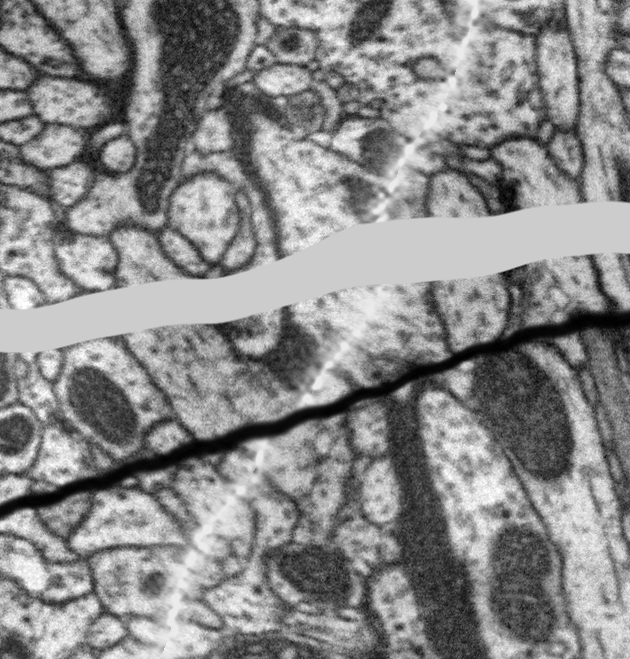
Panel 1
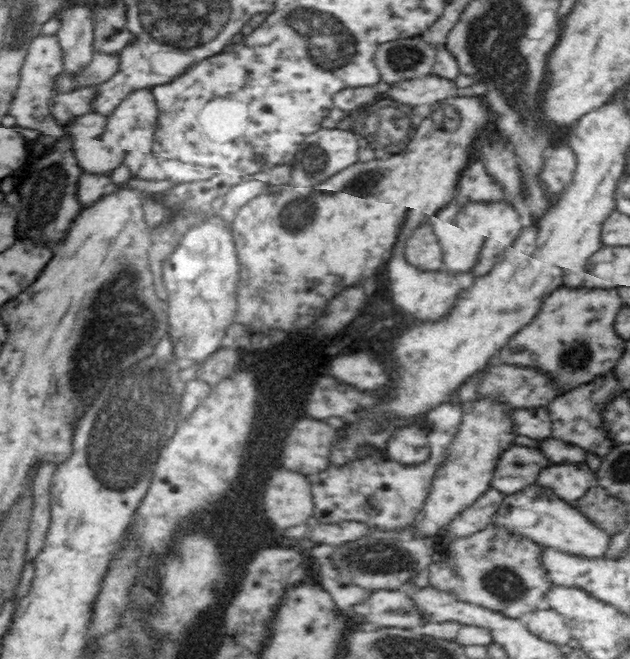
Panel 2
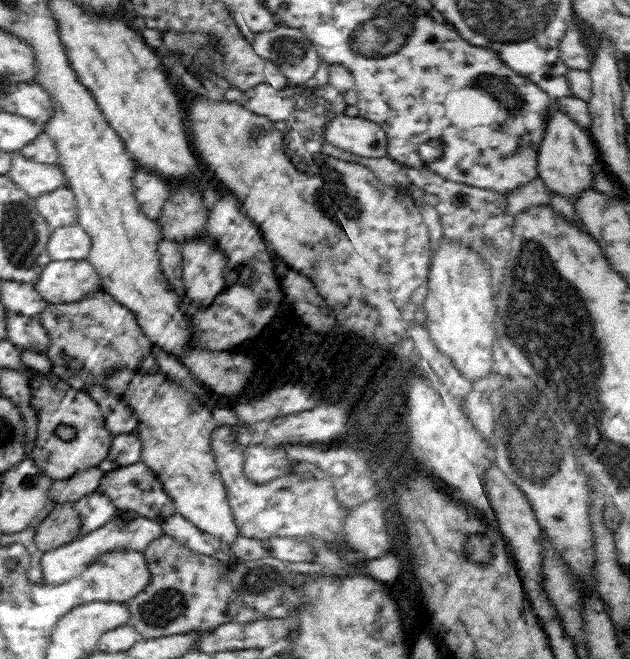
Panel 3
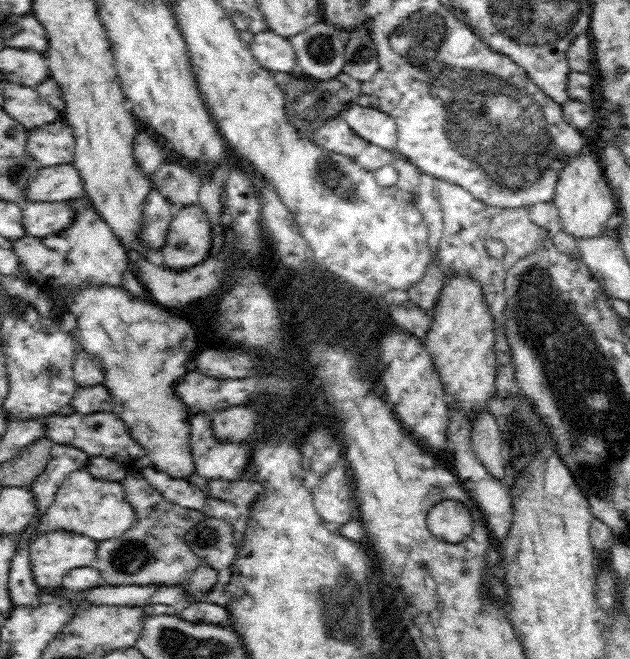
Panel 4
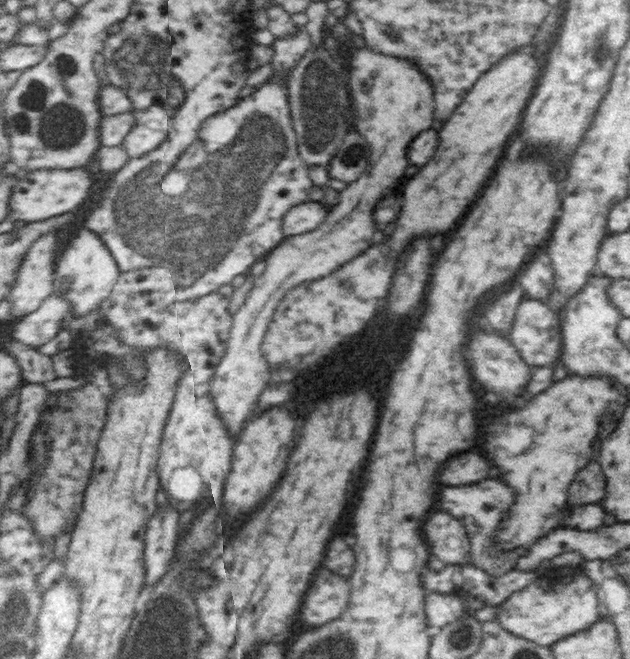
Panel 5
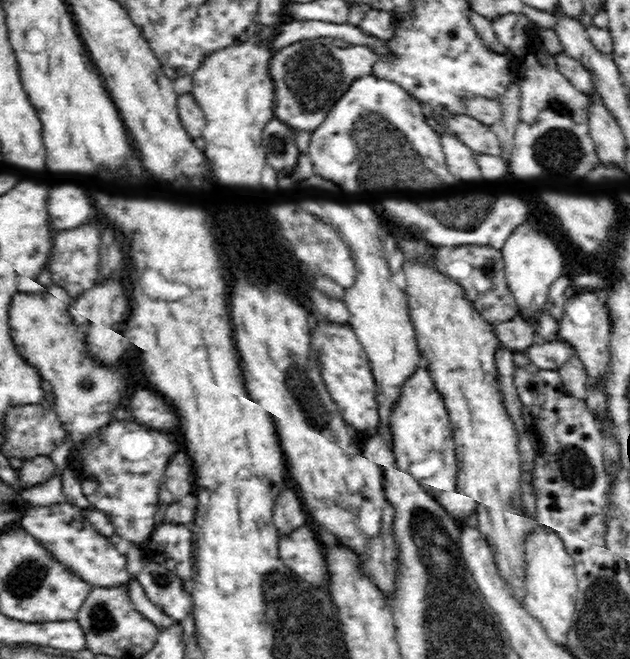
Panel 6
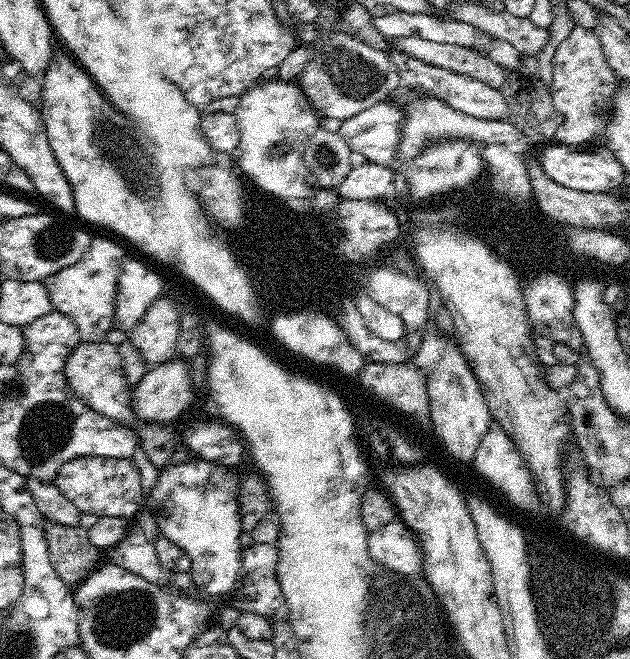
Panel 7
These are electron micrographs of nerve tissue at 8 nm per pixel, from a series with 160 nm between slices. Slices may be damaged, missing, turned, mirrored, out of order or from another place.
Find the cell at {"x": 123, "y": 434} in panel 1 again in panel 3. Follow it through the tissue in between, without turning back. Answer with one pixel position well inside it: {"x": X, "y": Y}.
{"x": 91, "y": 340}

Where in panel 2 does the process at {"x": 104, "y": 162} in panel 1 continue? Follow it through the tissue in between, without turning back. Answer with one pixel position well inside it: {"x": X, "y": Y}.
{"x": 557, "y": 169}

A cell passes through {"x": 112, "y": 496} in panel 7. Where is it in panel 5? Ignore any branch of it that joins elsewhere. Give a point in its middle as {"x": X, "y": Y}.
{"x": 587, "y": 488}

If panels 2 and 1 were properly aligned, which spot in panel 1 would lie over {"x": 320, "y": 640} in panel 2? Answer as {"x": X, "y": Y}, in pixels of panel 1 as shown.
{"x": 342, "y": 654}

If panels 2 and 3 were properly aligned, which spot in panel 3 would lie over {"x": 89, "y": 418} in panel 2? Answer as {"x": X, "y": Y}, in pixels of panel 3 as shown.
{"x": 568, "y": 414}

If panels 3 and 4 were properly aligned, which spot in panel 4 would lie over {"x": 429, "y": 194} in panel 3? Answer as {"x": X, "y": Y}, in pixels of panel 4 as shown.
{"x": 439, "y": 190}

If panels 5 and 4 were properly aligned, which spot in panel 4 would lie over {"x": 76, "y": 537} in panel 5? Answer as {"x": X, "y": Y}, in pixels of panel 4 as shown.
{"x": 580, "y": 488}

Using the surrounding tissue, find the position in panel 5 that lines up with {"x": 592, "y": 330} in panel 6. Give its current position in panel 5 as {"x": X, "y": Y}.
{"x": 22, "y": 353}

